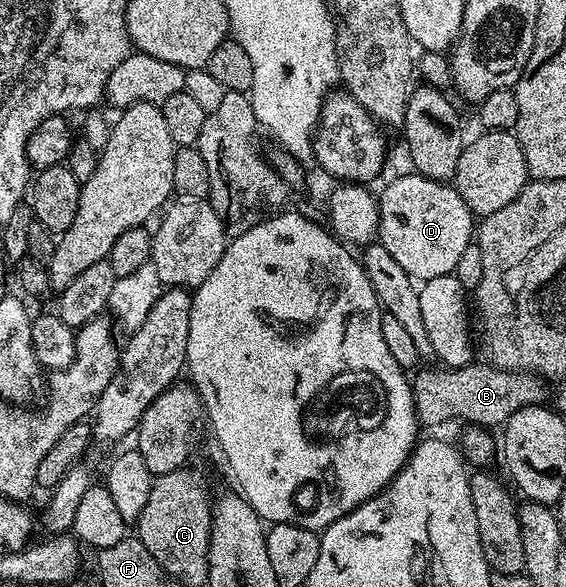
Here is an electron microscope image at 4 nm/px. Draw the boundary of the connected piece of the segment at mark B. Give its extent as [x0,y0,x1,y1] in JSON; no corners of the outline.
[411,362,546,430]

